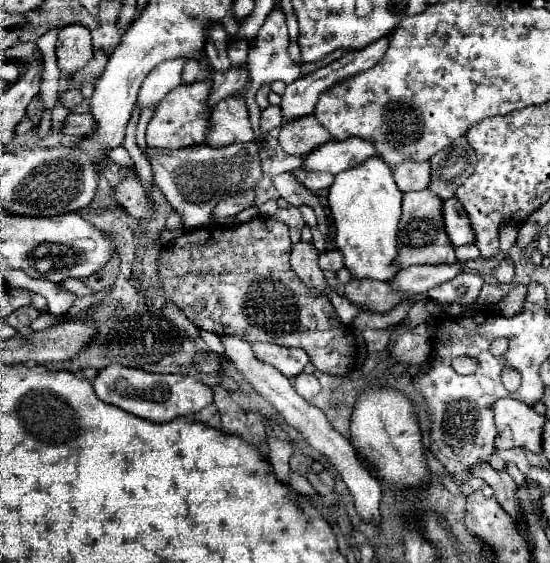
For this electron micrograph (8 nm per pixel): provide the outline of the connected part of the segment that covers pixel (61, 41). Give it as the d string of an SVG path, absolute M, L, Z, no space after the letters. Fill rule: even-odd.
M80 24L64 26L64 30L58 32L56 56L60 70L64 70L66 74L72 74L82 66L86 66L92 58L90 30Z

